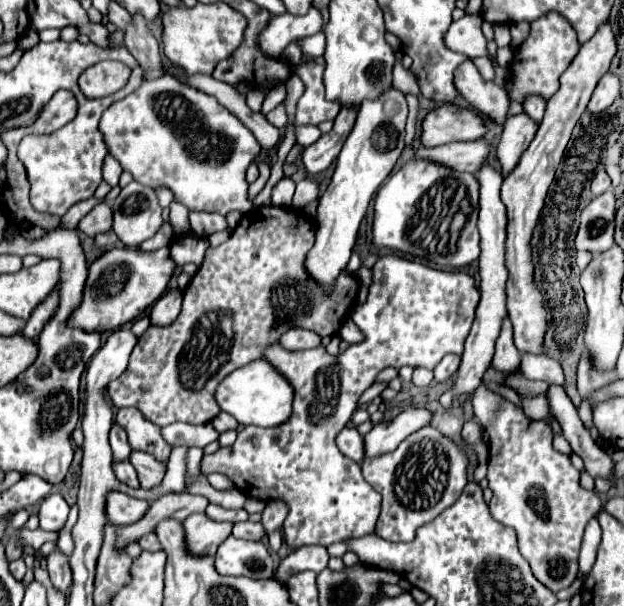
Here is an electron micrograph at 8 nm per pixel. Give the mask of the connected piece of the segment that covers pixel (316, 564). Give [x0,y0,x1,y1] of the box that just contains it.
[275,545,327,583]

